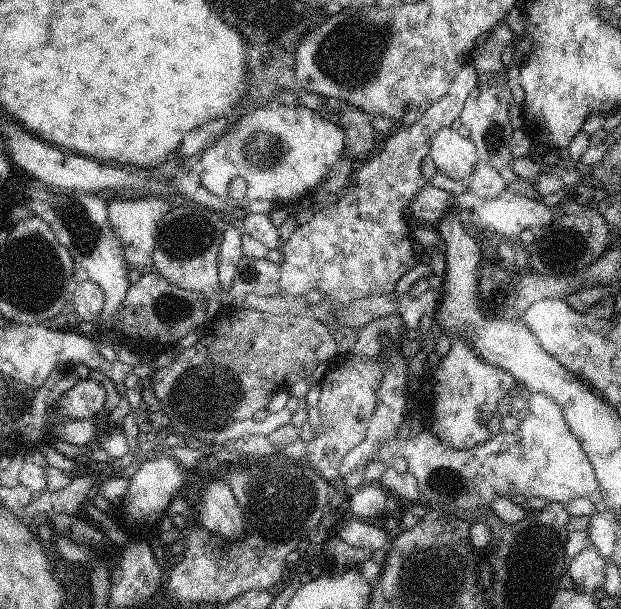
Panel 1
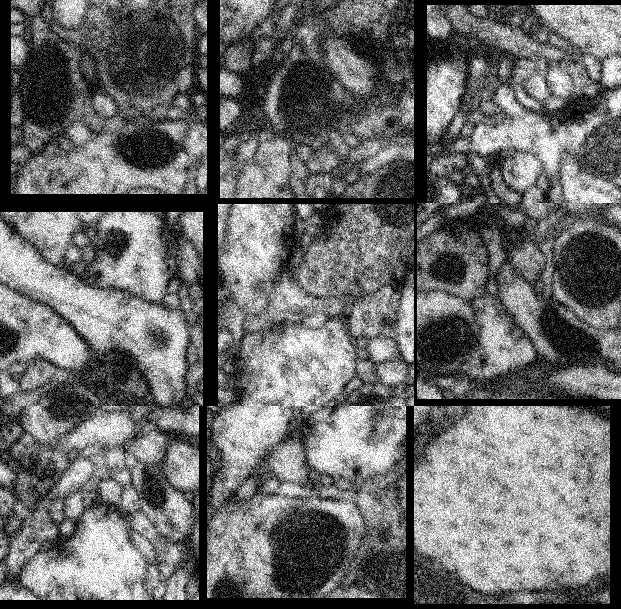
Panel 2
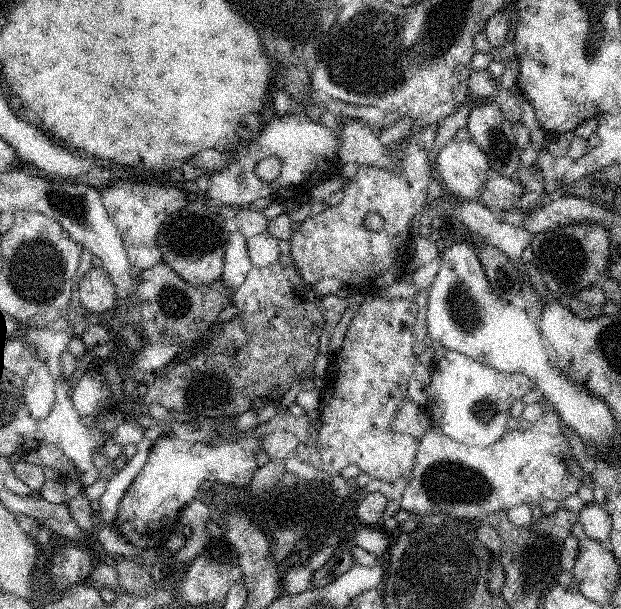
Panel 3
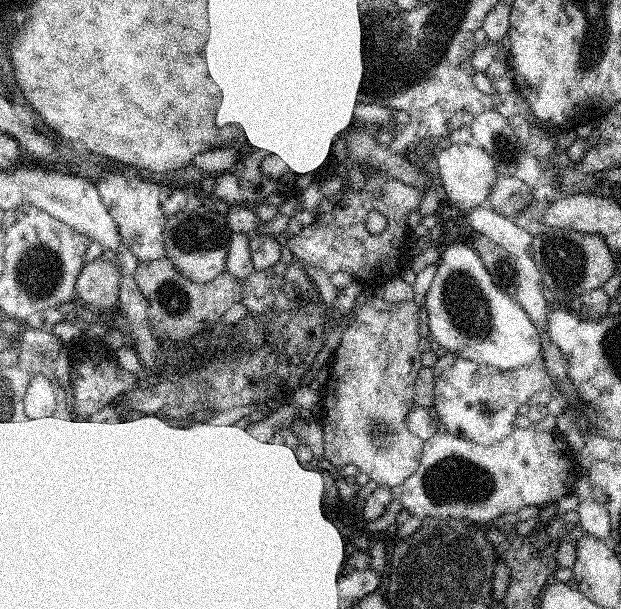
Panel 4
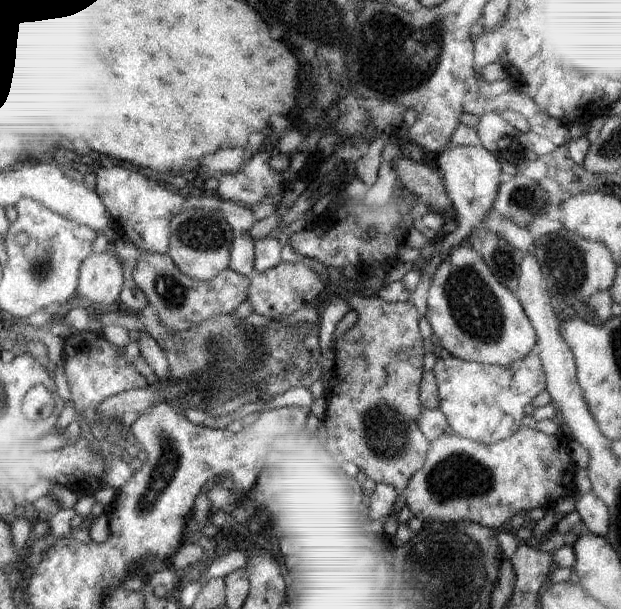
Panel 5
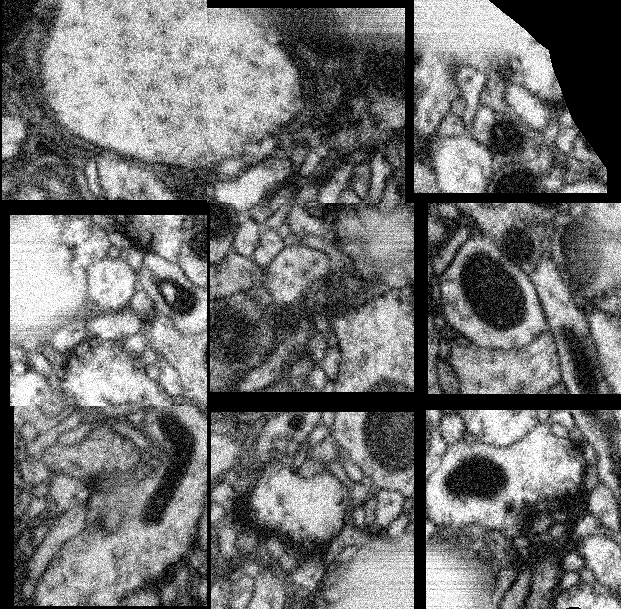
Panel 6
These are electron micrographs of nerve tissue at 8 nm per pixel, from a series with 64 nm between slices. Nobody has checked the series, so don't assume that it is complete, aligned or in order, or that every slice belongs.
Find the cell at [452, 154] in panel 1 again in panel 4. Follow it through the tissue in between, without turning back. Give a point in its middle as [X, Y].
[467, 172]

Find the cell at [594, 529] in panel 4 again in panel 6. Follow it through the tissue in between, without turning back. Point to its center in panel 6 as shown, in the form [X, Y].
[600, 503]

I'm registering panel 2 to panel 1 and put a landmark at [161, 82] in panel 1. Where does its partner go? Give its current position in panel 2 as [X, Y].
[492, 485]

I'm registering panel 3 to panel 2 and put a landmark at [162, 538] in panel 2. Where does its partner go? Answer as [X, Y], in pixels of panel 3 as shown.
[498, 96]

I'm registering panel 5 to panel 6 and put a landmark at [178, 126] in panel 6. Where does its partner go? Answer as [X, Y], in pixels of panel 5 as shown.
[177, 130]

